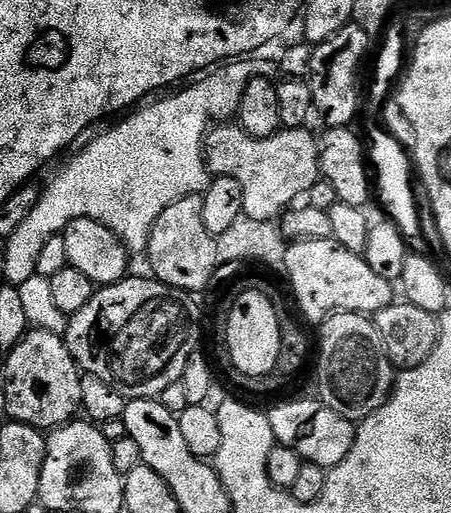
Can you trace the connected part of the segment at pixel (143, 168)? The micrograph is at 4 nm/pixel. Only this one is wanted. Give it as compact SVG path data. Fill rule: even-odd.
M263 57L224 62L191 81L196 83L188 82L179 89L184 91L176 90L171 93L176 95L168 99L148 102L143 105L148 107L132 110L123 117L128 119L121 120L112 131L97 136L84 151L77 152L67 168L47 188L42 188L30 218L98 219L122 241L128 252L146 252L149 233L163 210L181 197L206 191L211 184L213 176L207 170L205 158L208 130L213 121L238 116L239 102L249 81L272 74L270 65L259 58Z

